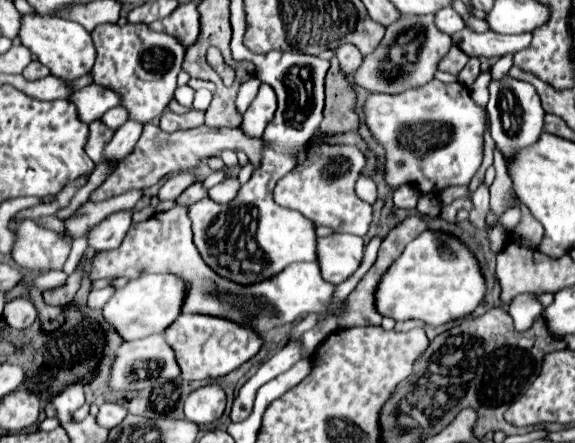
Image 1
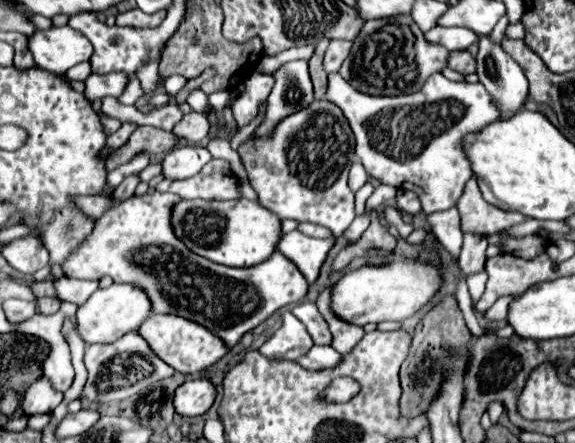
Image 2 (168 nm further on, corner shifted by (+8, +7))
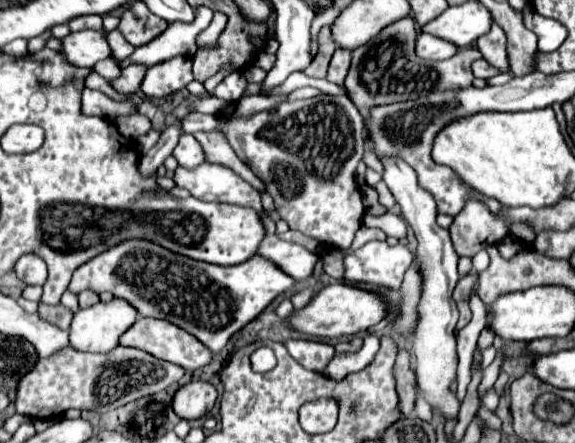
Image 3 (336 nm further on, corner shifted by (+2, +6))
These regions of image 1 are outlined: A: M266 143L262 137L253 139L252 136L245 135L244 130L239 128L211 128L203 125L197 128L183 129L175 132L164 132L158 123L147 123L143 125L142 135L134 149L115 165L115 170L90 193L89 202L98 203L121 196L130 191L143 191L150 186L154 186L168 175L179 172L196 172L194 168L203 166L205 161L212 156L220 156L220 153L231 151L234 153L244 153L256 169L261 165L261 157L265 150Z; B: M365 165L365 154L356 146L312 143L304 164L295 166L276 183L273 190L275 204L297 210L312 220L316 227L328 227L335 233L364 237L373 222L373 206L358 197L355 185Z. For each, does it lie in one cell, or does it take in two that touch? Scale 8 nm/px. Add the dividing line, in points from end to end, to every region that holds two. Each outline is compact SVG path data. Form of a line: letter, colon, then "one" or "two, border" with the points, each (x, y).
A: one
B: one

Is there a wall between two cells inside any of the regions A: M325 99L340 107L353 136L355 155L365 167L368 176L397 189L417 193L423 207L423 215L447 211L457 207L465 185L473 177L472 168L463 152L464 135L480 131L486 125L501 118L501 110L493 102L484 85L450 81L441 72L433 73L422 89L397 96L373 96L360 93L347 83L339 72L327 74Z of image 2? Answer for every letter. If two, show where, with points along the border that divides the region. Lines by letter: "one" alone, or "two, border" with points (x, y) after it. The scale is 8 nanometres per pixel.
A: one

